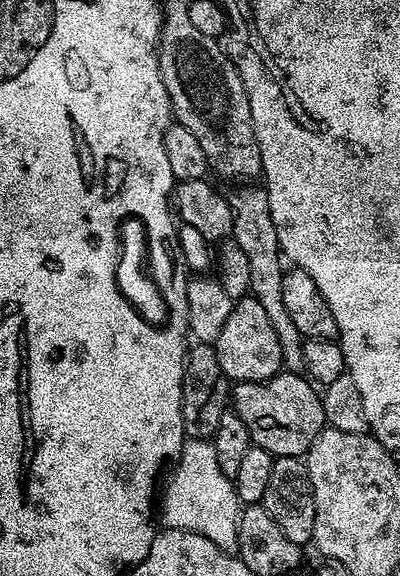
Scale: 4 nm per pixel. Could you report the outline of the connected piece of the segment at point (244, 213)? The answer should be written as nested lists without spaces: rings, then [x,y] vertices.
[[[240,186],[236,193],[228,196],[228,204],[232,208],[231,239],[246,254],[250,262],[251,295],[262,302],[266,315],[270,317],[270,326],[274,326],[274,334],[278,334],[278,346],[282,346],[282,365],[289,372],[304,372],[304,337],[298,334],[298,326],[286,314],[286,306],[282,303],[282,278],[285,269],[280,268],[282,253],[278,242],[278,230],[274,230],[274,218],[270,218],[270,202],[260,186]]]

